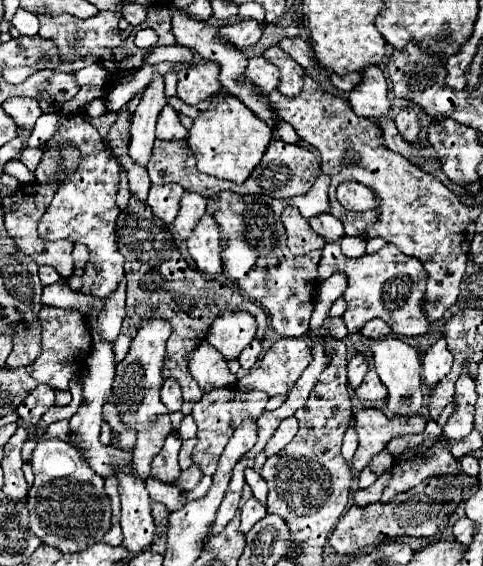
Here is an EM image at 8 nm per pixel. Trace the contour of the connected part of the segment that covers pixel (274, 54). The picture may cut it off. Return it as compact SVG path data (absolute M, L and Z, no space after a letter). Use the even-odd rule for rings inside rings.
M273 46L269 48L265 54L265 58L269 58L279 70L281 70L281 82L279 82L279 92L289 96L289 98L295 98L299 96L301 88L303 88L303 76L305 76L305 70L287 54L283 52L281 48Z

